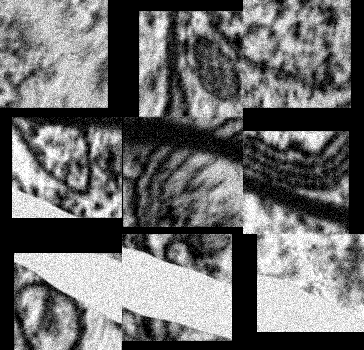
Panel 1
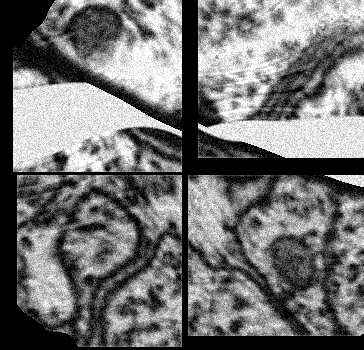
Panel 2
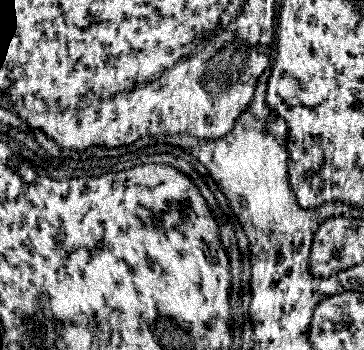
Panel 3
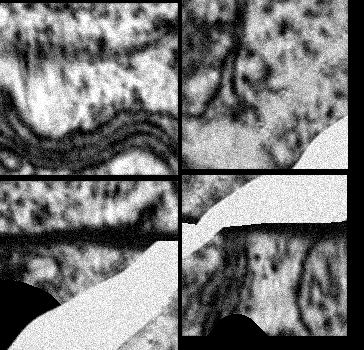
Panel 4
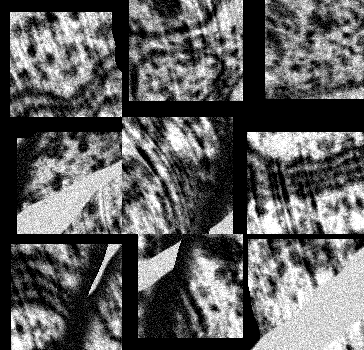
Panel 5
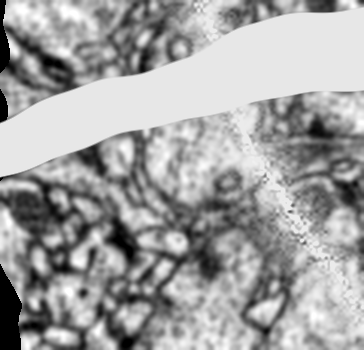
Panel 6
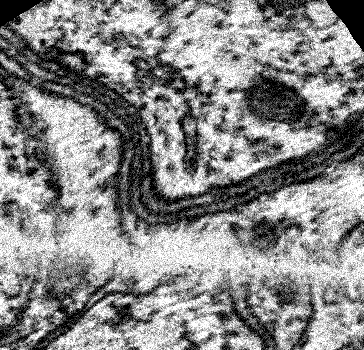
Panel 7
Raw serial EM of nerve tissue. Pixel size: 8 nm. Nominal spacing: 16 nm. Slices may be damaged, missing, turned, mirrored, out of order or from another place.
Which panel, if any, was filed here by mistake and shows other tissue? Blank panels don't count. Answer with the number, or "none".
6

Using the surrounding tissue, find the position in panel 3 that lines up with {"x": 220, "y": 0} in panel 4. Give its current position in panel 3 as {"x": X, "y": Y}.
{"x": 260, "y": 25}

